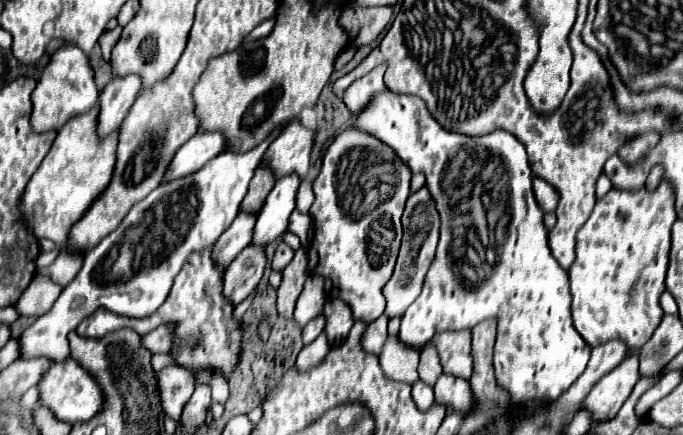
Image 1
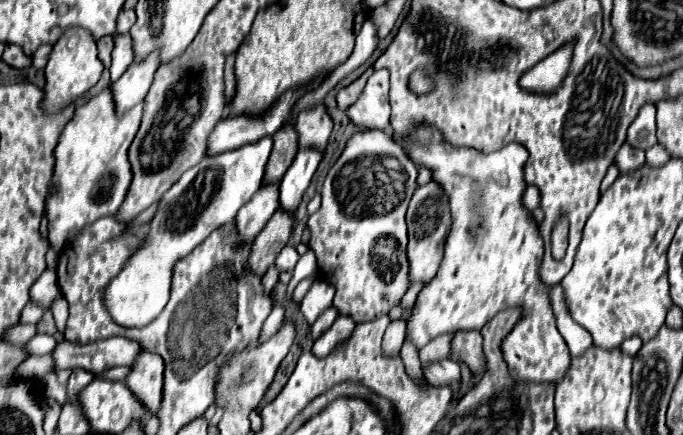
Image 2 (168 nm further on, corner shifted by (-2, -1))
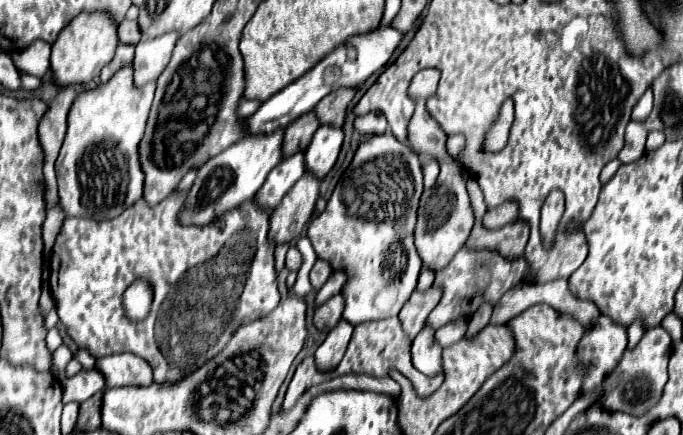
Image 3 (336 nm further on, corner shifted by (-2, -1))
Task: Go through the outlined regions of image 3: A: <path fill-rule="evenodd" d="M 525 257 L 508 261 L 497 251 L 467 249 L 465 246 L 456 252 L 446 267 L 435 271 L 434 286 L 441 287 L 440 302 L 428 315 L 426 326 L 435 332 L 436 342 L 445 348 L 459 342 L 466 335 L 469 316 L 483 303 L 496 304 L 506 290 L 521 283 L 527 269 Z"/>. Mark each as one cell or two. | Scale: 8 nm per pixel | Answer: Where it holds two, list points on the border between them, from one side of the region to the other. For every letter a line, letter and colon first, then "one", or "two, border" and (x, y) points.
A: two, border (468, 316), (460, 316), (447, 322), (435, 332)

